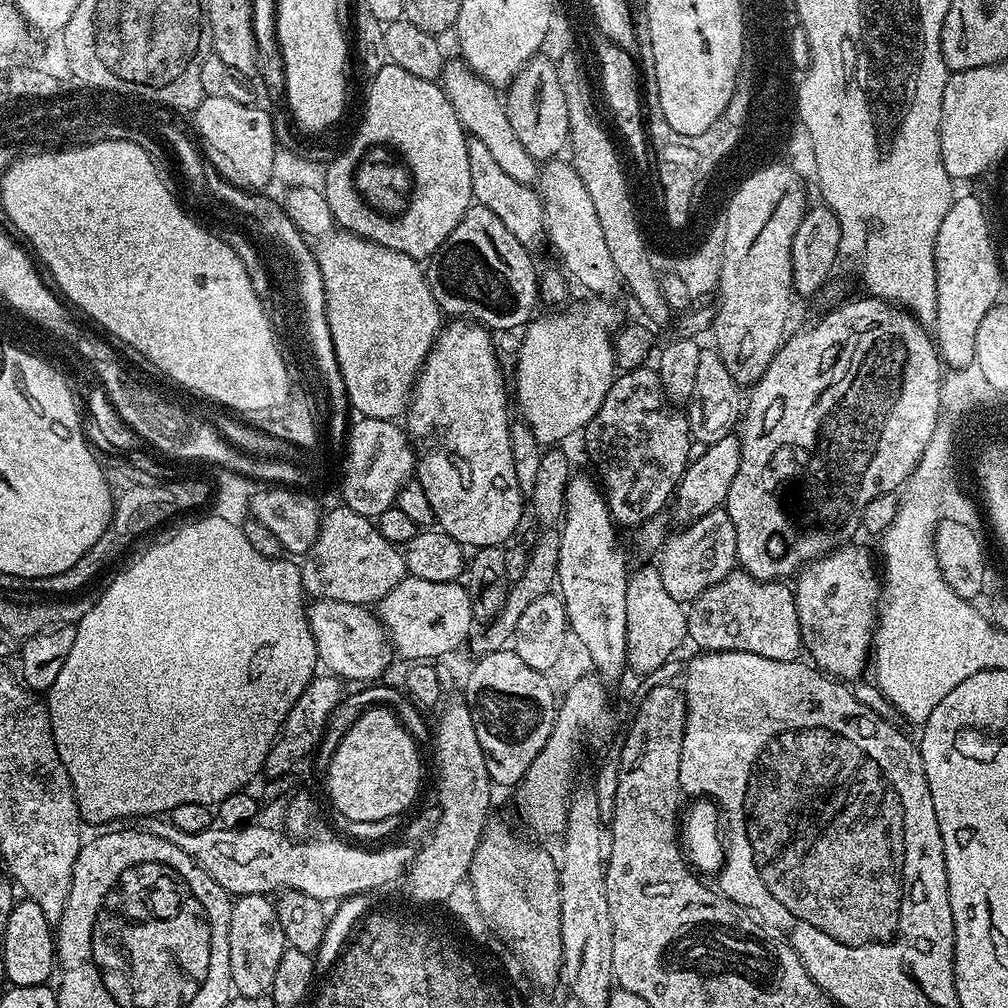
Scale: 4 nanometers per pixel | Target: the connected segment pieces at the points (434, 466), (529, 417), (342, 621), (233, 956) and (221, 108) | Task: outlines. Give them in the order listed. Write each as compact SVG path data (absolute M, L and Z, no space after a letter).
M463 318L445 323L412 387L406 411L406 431L415 452L414 478L426 490L426 498L436 515L435 523L450 538L472 550L507 545L507 540L517 535L524 512L526 516L526 496L518 486L510 454L510 392L504 389L492 336L484 325Z
M600 296L586 299L556 314L535 317L522 334L516 358L514 400L518 402L523 423L542 446L555 445L552 443L583 431L601 409L616 377L613 332L621 327L622 314L616 305L606 301L609 299Z
M315 600L307 605L308 621L310 630L314 634L314 646L319 663L324 664L329 673L339 676L341 681L364 680L360 682L376 682L380 675L391 666L394 661L394 649L392 641L380 623L379 615L371 607L362 604L351 604L350 602Z
M263 893L237 897L231 908L230 978L233 989L241 996L262 996L271 993L278 962L287 947L287 938L275 903Z
M217 94L205 96L196 108L194 119L196 119L196 132L200 135L198 144L202 149L203 159L218 170L220 177L239 188L264 190L269 187L272 176L275 174L274 154L278 151L278 145L272 125L272 113L267 107L246 106L242 102L234 102L234 98Z

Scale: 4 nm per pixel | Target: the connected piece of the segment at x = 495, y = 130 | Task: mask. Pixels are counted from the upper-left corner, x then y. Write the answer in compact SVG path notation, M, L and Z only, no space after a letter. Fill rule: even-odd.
M449 59L441 74L443 87L447 90L448 98L458 114L460 124L465 131L480 142L485 143L489 153L493 155L494 162L509 174L510 178L523 184L535 185L539 181L539 165L533 157L526 152L518 134L511 129L510 120L505 112L503 99L499 91L491 84L481 80L480 77L471 76L471 68L463 59ZM469 78L471 78L469 80ZM468 81L469 88L462 88L464 82Z

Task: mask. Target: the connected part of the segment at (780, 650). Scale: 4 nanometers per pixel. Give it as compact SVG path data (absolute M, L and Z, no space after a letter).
M735 570L687 605L687 639L709 652L745 652L762 658L795 660L801 655L796 594L780 580L759 580Z

